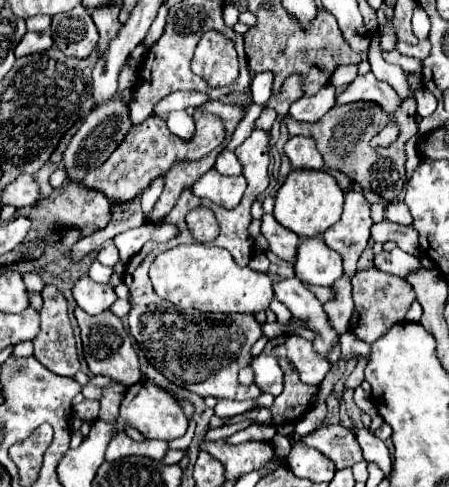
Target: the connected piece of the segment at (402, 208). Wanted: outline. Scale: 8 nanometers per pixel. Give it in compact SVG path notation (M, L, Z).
M391 202L387 206L387 220L397 222L397 224L411 224L413 218L409 214L409 208L405 206L405 202Z

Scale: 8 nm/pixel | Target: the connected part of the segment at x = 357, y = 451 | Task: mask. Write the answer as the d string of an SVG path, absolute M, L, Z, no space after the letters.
M329 424L321 426L309 436L303 438L303 442L311 448L317 448L321 454L325 454L329 460L335 462L335 468L347 468L355 462L363 460L361 446L355 438L355 432L341 426L341 424Z

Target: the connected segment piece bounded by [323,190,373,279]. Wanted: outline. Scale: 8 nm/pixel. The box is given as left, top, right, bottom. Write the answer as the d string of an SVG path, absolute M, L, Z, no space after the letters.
M349 190L345 194L341 220L323 234L323 240L341 254L344 274L351 279L356 274L357 258L367 248L367 242L371 238L371 226L373 222L369 214L369 202L361 192Z

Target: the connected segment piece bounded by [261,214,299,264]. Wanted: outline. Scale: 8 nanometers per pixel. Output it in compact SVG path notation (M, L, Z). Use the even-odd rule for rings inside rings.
M263 214L263 226L261 226L263 236L267 238L271 252L277 254L279 258L287 260L289 264L295 264L297 258L297 244L299 236L285 226L281 226L273 214Z

